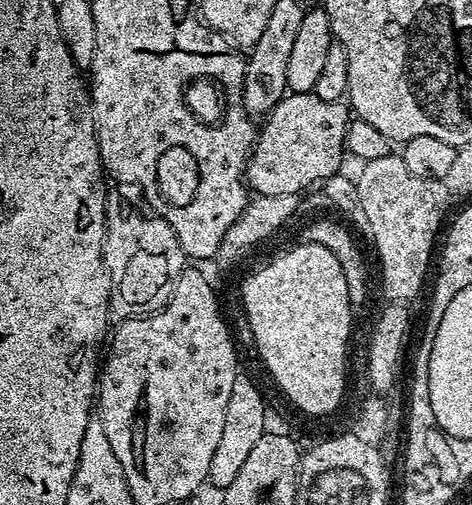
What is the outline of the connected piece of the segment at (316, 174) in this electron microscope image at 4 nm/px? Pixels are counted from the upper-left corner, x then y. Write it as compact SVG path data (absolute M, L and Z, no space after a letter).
M285 93L255 135L246 163L249 191L266 196L299 195L307 186L331 179L340 166L340 154L345 153L344 133L349 121L350 110L343 101L318 100L314 93Z

